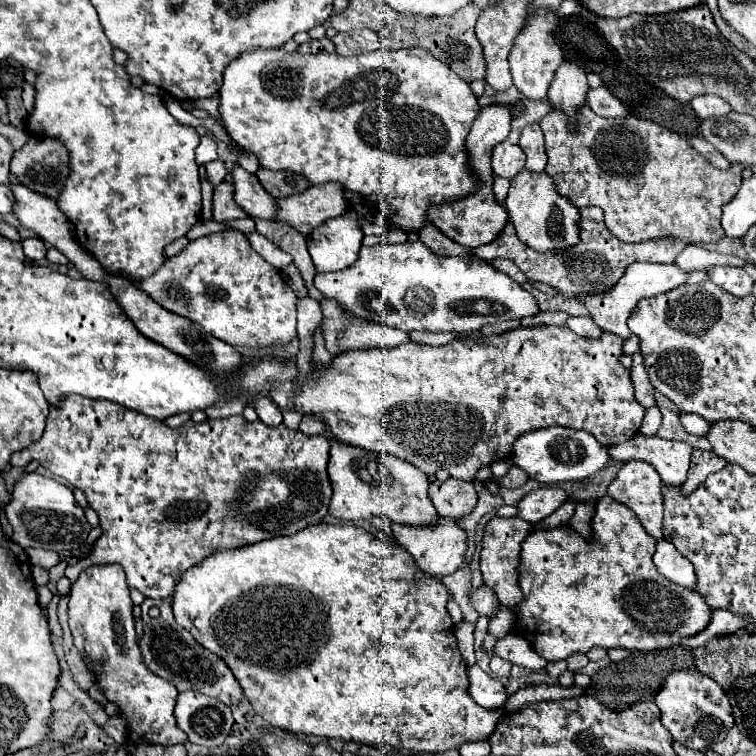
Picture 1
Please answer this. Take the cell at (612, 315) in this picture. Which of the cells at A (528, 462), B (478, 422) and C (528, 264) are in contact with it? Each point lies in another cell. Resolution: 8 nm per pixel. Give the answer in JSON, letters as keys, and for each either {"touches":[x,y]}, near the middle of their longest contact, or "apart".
{"A":"apart","B":{"touches":[614,334]},"C":{"touches":[623,275]}}

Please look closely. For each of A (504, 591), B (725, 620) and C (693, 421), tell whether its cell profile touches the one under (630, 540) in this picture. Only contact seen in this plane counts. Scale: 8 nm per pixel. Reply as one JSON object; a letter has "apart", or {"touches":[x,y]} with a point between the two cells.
{"A":{"touches":[517,570]},"B":{"touches":[696,632]},"C":"apart"}

